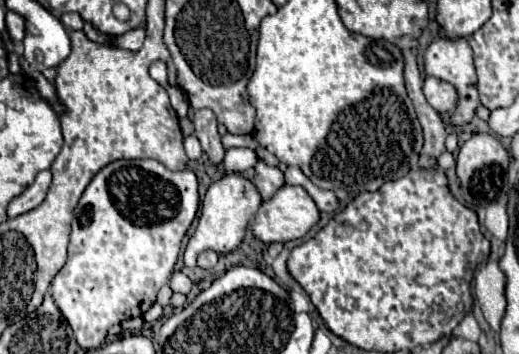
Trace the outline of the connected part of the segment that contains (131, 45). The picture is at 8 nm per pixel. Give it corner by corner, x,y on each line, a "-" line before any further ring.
135,29
135,31
125,33
123,37
117,37
113,41
115,41
115,47
125,49
125,51
131,51
131,53
137,53
141,49
141,45
143,45
143,39
145,39
143,29

